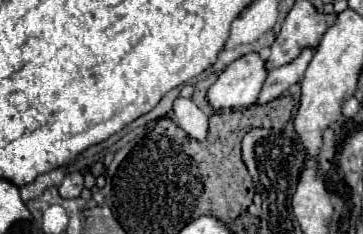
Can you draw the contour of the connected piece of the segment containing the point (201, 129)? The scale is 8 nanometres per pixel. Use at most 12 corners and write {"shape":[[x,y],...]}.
{"shape":[[188,98],[174,100],[178,126],[194,140],[208,134],[208,116]]}

